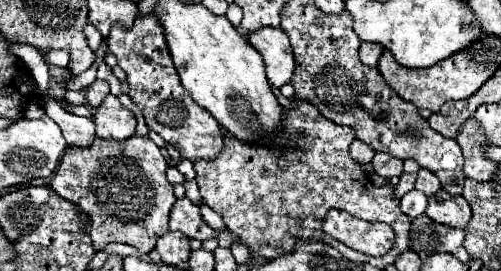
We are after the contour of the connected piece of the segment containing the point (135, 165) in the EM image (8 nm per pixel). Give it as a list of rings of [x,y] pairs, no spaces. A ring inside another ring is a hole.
[[[132,136],[122,142],[96,138],[88,148],[74,148],[74,146],[66,148],[58,172],[52,176],[50,188],[64,200],[76,204],[80,214],[86,214],[90,218],[86,232],[92,238],[94,250],[102,250],[106,244],[112,242],[122,242],[136,246],[140,252],[148,254],[156,246],[156,240],[168,232],[170,208],[176,202],[172,194],[172,184],[166,180],[166,168],[168,164],[160,148],[150,138]]]

